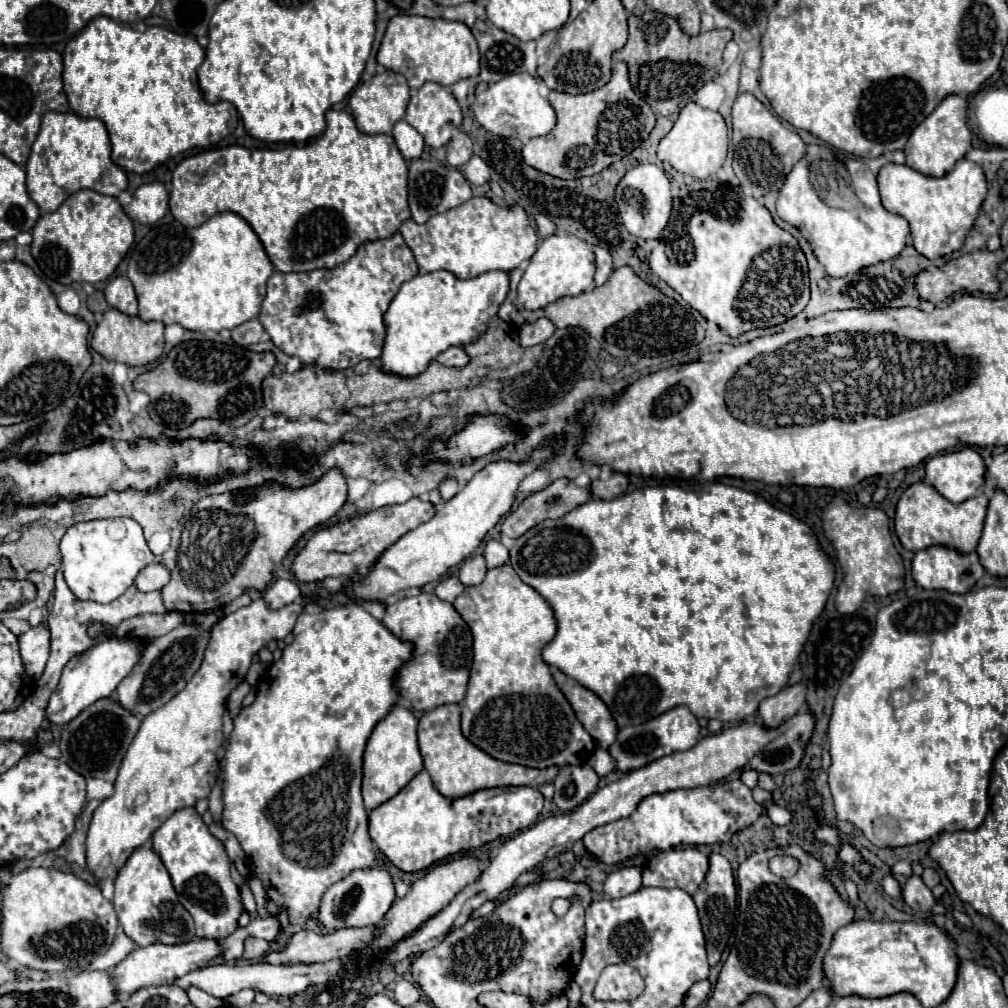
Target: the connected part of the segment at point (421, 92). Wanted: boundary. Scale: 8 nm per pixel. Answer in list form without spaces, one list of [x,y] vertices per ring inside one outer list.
[[[430,81],[412,95],[404,119],[420,131],[426,145],[438,149],[450,141],[452,131],[462,123],[462,111],[448,87]]]

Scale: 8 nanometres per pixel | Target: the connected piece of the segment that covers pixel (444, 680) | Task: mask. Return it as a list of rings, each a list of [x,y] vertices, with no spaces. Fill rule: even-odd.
[[[420,593],[388,605],[382,623],[396,637],[414,643],[412,661],[406,663],[406,669],[400,669],[396,677],[396,689],[414,709],[430,711],[464,699],[472,665],[472,633],[452,603],[446,603],[432,593]]]

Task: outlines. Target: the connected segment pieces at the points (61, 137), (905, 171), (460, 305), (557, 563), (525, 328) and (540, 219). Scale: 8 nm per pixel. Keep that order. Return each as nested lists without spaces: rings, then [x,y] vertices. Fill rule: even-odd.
[[[48,111],[42,117],[40,133],[32,145],[26,163],[26,187],[36,205],[44,211],[56,211],[68,195],[80,189],[92,189],[104,195],[118,197],[128,187],[126,173],[112,161],[112,145],[108,131],[100,119],[84,119],[72,111]]]
[[[960,159],[944,177],[928,177],[908,165],[886,163],[878,173],[882,205],[902,215],[910,223],[912,243],[916,251],[928,259],[942,257],[962,247],[978,209],[986,197],[986,177],[978,163]]]
[[[434,271],[402,283],[384,313],[388,335],[380,355],[382,369],[398,375],[418,375],[440,351],[452,345],[462,347],[482,337],[509,291],[509,282],[506,271],[488,271],[472,279],[458,279],[450,271]]]
[[[704,483],[696,485],[694,489],[682,489],[678,485],[648,486],[612,501],[590,499],[562,519],[546,519],[518,537],[510,549],[510,565],[520,579],[534,587],[554,609],[558,631],[556,637],[544,647],[542,659],[594,691],[608,705],[618,727],[644,723],[676,705],[688,705],[696,717],[718,719],[722,723],[738,723],[744,717],[754,715],[758,709],[756,703],[786,687],[802,647],[808,641],[812,625],[826,607],[836,577],[830,555],[820,547],[818,537],[804,521],[770,505],[756,493],[724,483]]]
[[[540,317],[532,323],[524,323],[520,327],[520,345],[532,347],[532,345],[538,345],[538,343],[544,343],[554,333],[554,329],[556,327],[546,317]]]
[[[536,215],[536,225],[538,225],[538,233],[542,237],[550,237],[550,235],[556,233],[556,225],[548,217],[544,217],[544,215]]]

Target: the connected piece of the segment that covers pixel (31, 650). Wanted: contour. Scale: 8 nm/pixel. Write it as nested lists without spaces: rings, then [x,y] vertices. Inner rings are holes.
[[[42,625],[30,627],[24,635],[18,637],[18,641],[20,641],[20,655],[24,661],[26,673],[34,679],[40,679],[48,661],[48,651],[50,651],[48,629]]]

